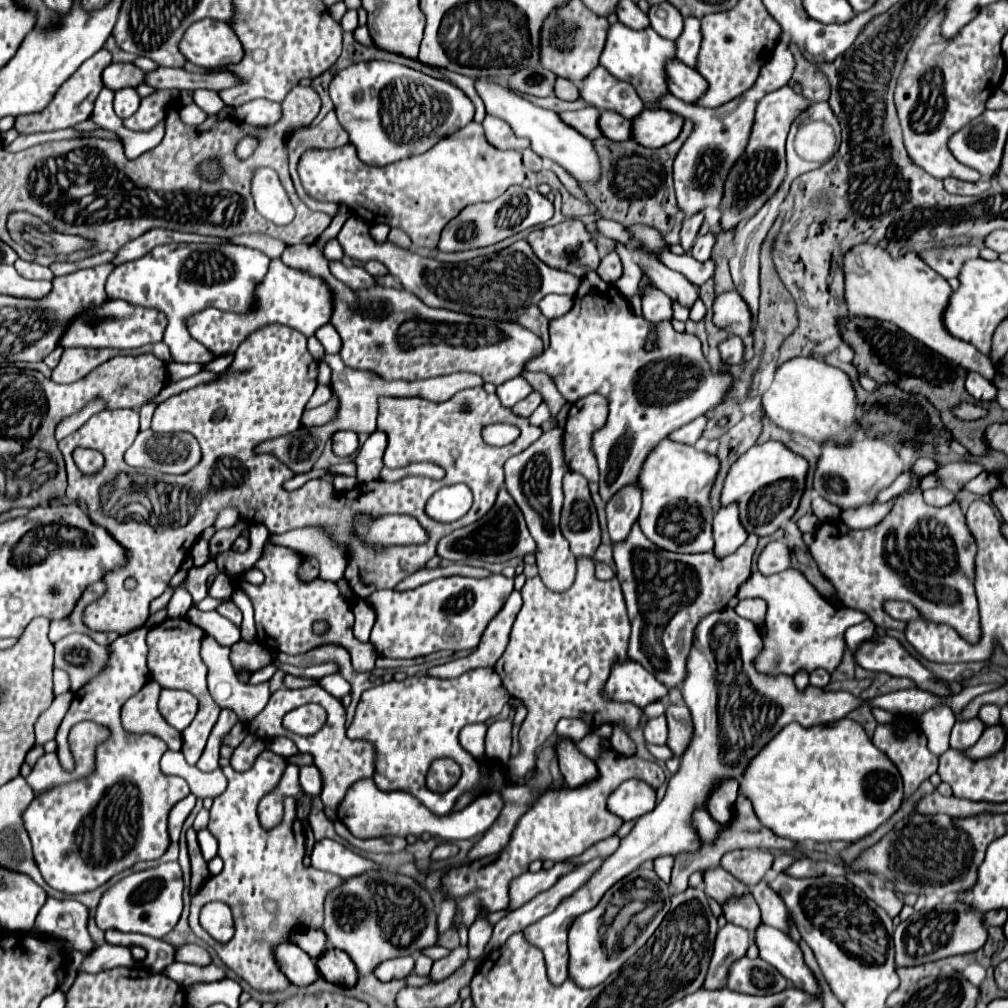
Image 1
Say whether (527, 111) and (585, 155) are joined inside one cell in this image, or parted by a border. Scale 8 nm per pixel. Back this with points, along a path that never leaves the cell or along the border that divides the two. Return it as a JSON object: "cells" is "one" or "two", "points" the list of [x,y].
{"cells":"one","points":[[557,140]]}

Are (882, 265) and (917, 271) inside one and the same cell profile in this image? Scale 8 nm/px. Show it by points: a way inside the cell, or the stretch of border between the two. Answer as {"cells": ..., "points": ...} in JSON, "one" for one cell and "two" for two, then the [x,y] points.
{"cells":"one","points":[[900,274]]}

